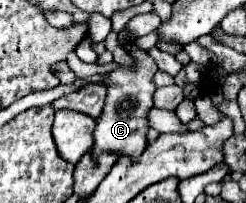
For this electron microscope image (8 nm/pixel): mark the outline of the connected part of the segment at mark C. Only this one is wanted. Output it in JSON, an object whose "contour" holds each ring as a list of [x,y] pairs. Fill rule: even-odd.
{"contour":[[[136,37],[126,43],[126,49],[132,55],[134,65],[132,67],[120,65],[116,71],[106,73],[106,79],[104,79],[104,87],[108,95],[104,101],[104,109],[100,117],[96,119],[96,127],[94,127],[94,147],[92,147],[94,159],[98,159],[102,153],[114,153],[116,157],[128,157],[136,161],[144,153],[148,143],[146,141],[146,133],[150,129],[148,111],[154,107],[152,97],[156,91],[152,77],[158,71],[158,67],[154,59],[136,45]]]}

